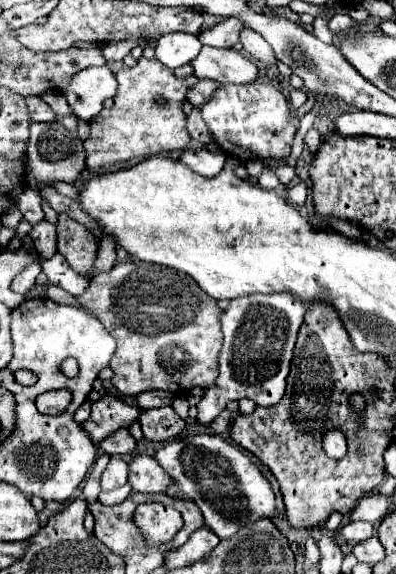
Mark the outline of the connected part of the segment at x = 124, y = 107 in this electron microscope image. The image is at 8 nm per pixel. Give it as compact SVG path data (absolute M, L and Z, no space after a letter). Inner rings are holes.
M139 58L135 68L123 68L115 74L119 88L117 94L113 98L113 106L111 108L103 108L101 114L97 114L89 126L91 126L91 134L85 140L85 152L87 152L87 168L89 170L99 170L111 164L119 164L119 162L129 162L133 158L149 158L149 156L157 156L163 152L181 152L189 146L191 138L185 130L185 114L181 110L183 102L185 102L185 92L187 88L191 88L191 84L195 84L195 76L189 78L177 78L173 74L171 68L165 68L157 58ZM157 98L161 98L165 104L159 104Z

